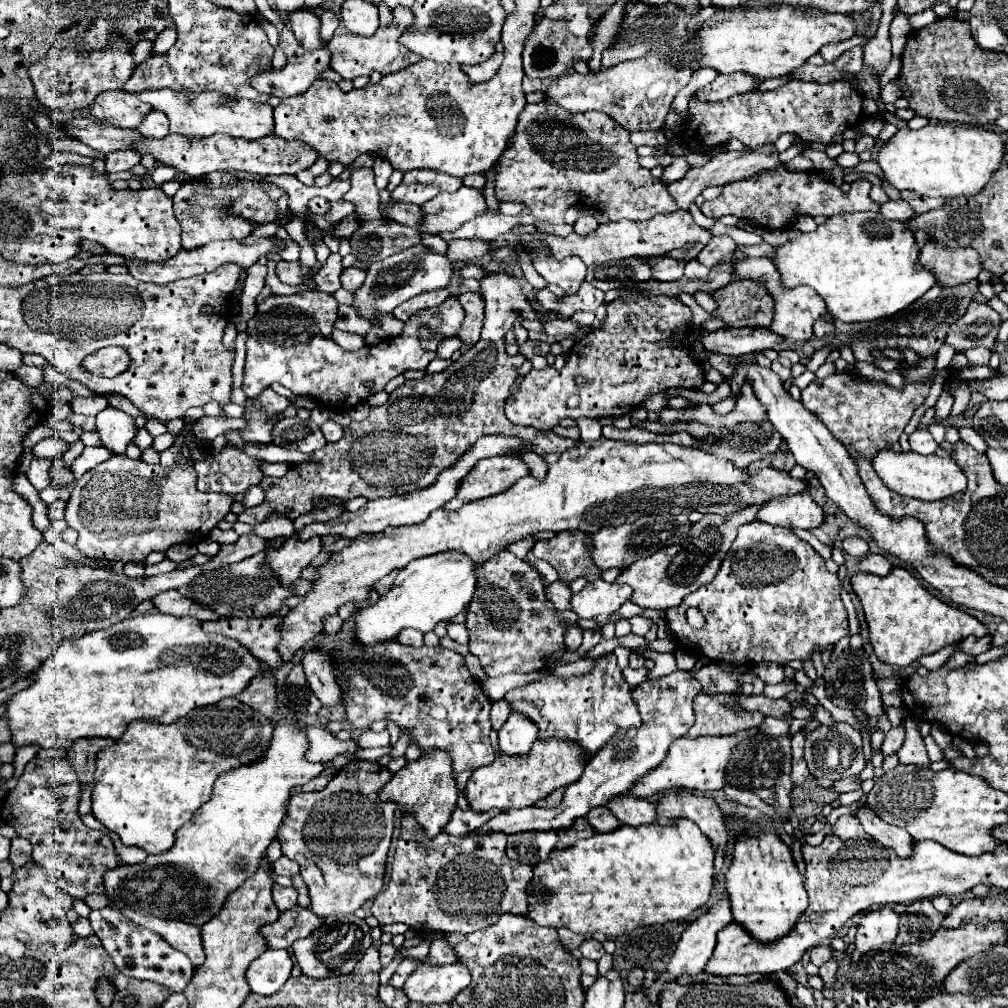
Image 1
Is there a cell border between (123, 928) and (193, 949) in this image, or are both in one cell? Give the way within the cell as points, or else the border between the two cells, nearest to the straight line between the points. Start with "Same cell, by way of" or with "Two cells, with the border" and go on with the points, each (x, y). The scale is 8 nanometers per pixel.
Two cells, with the border (126, 916), (132, 922), (145, 926), (152, 930), (152, 932), (159, 934), (172, 948), (176, 948), (181, 953), (186, 954), (197, 967)

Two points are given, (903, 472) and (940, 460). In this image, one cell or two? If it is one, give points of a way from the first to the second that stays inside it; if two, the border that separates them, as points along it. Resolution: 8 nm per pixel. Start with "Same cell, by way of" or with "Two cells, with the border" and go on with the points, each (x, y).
Same cell, by way of (925, 479)

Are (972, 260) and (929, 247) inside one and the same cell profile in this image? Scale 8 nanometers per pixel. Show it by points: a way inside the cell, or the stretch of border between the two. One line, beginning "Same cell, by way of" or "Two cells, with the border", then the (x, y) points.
Same cell, by way of (951, 256)

